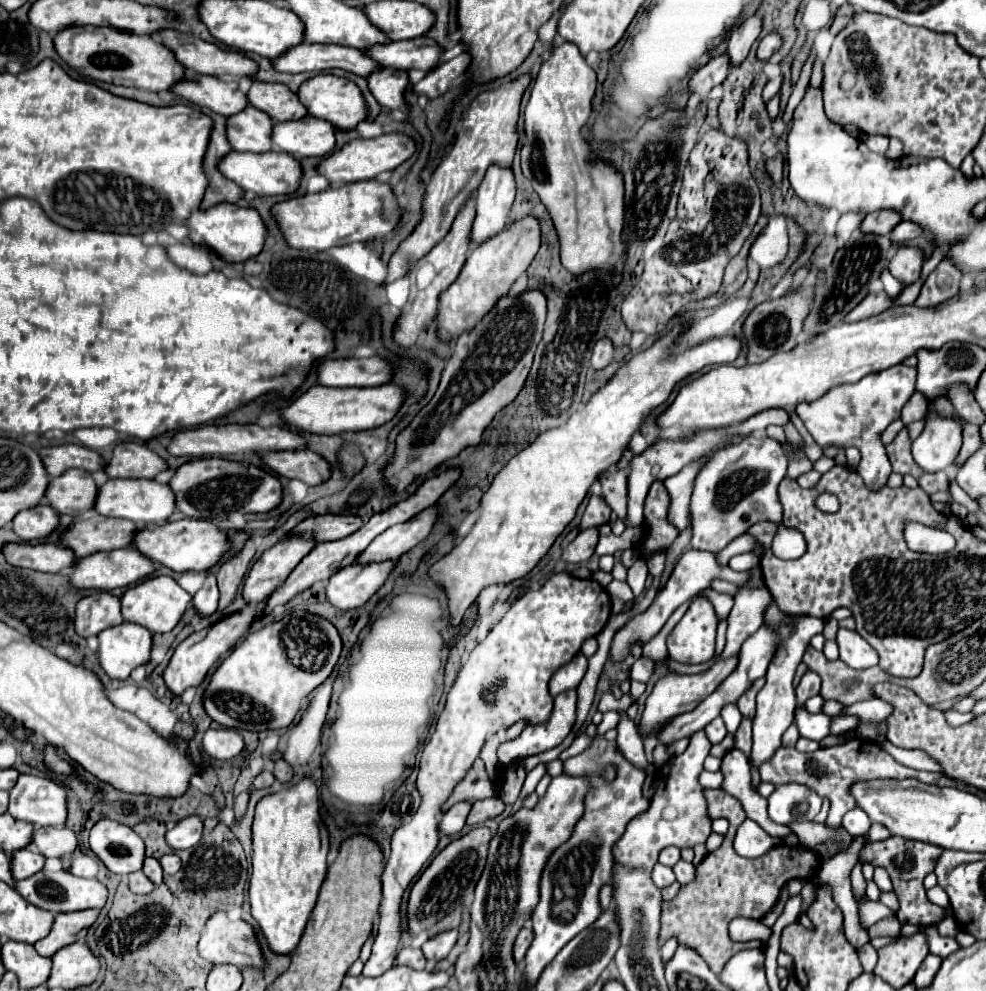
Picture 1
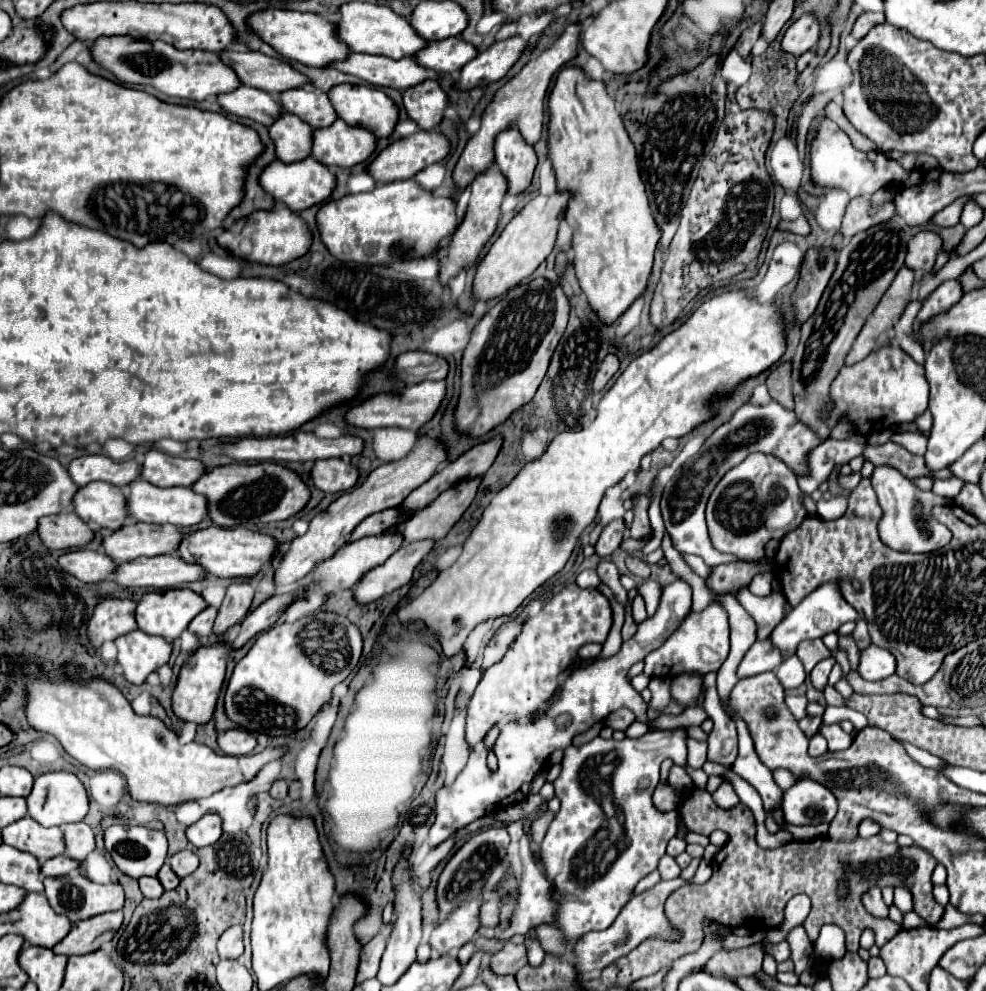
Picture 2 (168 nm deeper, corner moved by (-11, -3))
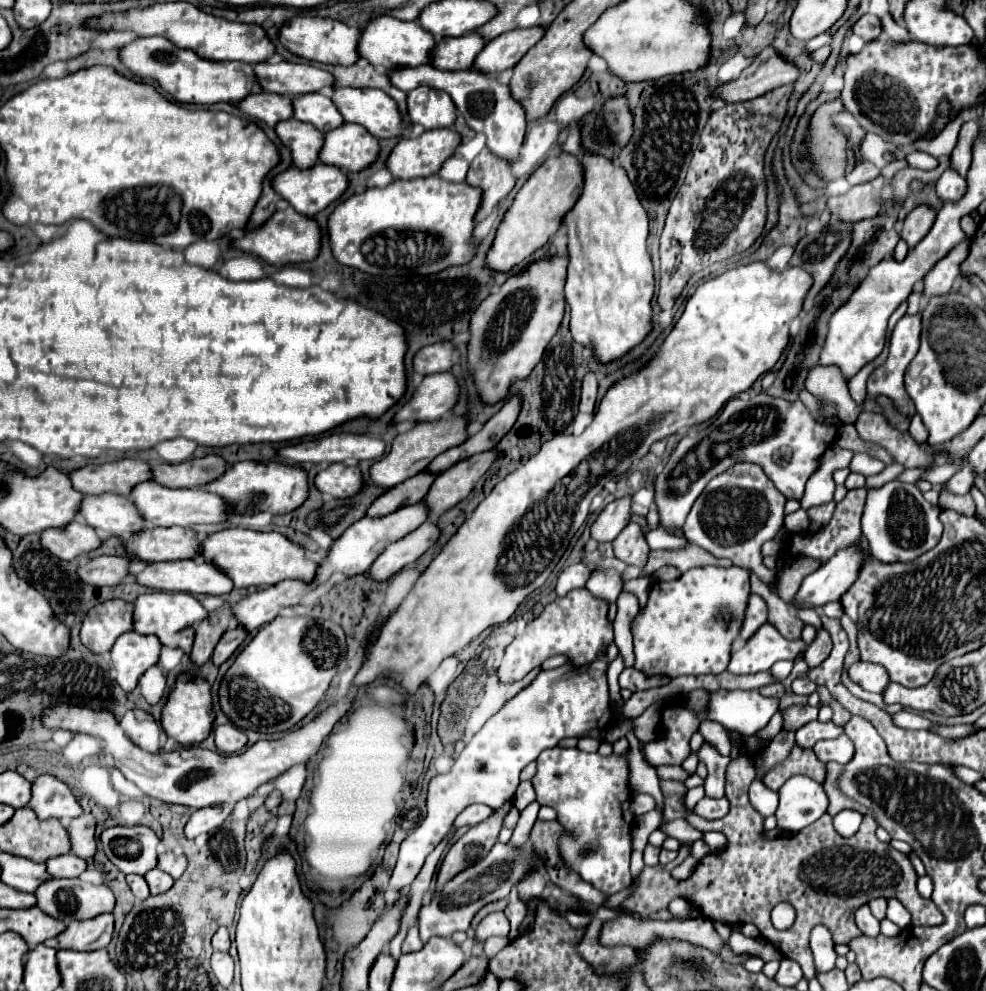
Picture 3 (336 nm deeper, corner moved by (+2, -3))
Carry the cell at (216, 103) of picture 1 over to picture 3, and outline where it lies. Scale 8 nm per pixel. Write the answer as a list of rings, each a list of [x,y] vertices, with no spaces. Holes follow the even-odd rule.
[[[250,94],[244,100],[234,104],[244,116],[252,120],[266,122],[270,128],[274,128],[278,122],[292,118],[292,98],[282,94]]]

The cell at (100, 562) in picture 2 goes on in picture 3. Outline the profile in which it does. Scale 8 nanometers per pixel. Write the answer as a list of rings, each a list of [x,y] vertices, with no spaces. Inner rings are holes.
[[[96,556],[82,564],[76,574],[90,586],[116,586],[128,576],[128,562],[130,558],[126,556]]]

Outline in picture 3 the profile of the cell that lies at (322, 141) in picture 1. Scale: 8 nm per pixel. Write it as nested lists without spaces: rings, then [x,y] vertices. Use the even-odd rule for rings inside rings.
[[[342,124],[324,134],[318,162],[342,168],[346,172],[360,172],[370,166],[378,156],[378,140],[364,130],[364,126]]]

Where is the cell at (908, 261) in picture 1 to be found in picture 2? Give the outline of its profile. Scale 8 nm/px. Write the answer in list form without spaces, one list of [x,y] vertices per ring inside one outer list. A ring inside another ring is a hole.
[[[921,230],[919,234],[915,234],[909,240],[905,266],[913,268],[913,270],[929,272],[935,264],[939,250],[941,250],[941,236],[935,232],[929,232],[929,230]]]

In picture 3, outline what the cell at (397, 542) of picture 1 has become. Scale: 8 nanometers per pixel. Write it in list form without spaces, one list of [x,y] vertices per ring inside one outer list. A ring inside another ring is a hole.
[[[494,450],[474,454],[472,458],[462,460],[448,468],[446,472],[442,472],[430,486],[428,494],[424,496],[424,504],[428,508],[430,518],[438,518],[452,506],[462,502],[470,494],[474,484],[482,478],[482,474],[490,468],[494,458],[496,458]]]

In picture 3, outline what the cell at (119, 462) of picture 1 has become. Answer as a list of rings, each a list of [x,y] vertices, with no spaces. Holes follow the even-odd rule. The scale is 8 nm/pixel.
[[[220,456],[186,460],[182,464],[150,464],[152,480],[166,488],[202,488],[204,482],[216,480],[228,464]]]

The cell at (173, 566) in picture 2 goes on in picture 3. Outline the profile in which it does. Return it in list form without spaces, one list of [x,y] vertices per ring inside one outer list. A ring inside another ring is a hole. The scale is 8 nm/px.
[[[204,560],[154,562],[136,576],[136,582],[154,590],[188,594],[226,594],[234,588],[232,580],[224,572]]]

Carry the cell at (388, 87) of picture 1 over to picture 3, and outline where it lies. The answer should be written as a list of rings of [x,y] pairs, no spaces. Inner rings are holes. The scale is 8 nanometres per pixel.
[[[420,86],[408,92],[408,118],[412,124],[420,124],[426,130],[450,128],[456,118],[454,110],[452,98],[440,90]]]

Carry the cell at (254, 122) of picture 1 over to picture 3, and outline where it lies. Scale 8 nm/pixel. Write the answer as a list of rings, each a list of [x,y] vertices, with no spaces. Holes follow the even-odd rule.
[[[286,120],[276,124],[276,134],[284,146],[292,152],[292,164],[296,168],[310,168],[316,164],[318,150],[324,142],[324,134],[316,130],[312,124],[300,120]]]

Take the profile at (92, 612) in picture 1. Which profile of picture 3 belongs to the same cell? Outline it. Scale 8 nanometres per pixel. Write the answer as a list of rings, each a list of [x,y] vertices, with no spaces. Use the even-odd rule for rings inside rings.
[[[108,600],[94,606],[80,628],[82,644],[100,654],[112,648],[116,638],[132,630],[132,604],[124,600]]]

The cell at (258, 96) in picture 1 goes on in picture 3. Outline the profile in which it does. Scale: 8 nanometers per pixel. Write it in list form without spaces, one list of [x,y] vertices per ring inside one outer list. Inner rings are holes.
[[[312,92],[312,94],[304,94],[300,98],[296,98],[292,102],[294,106],[294,118],[300,122],[308,122],[312,126],[316,126],[320,132],[326,130],[334,130],[338,126],[344,124],[340,112],[336,110],[336,106],[332,104],[332,100],[320,92]]]

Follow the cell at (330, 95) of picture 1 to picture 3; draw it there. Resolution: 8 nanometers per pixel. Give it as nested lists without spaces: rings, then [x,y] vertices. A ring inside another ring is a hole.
[[[334,88],[332,102],[340,110],[344,122],[364,126],[374,138],[400,136],[402,118],[398,106],[382,90]]]

